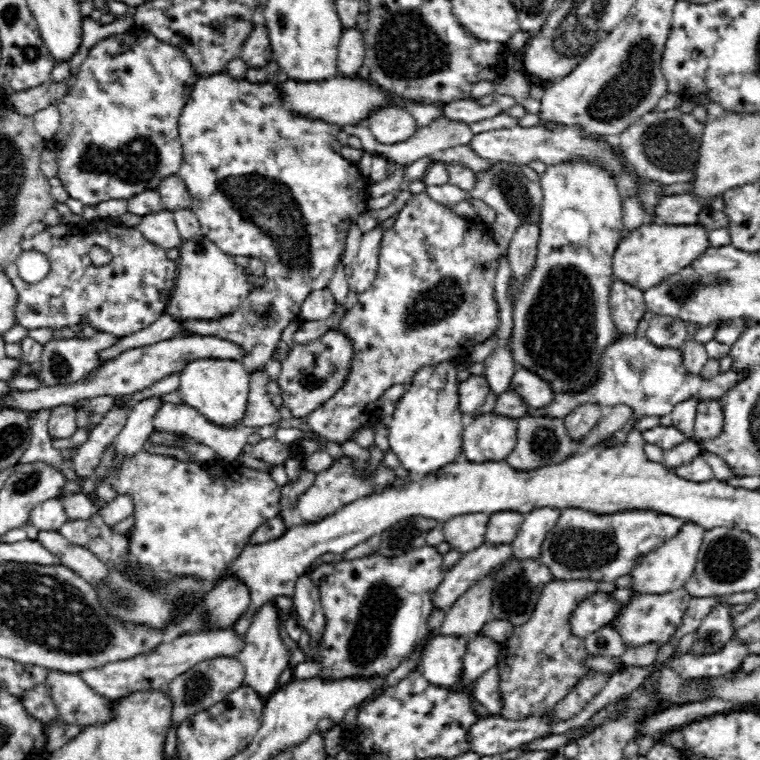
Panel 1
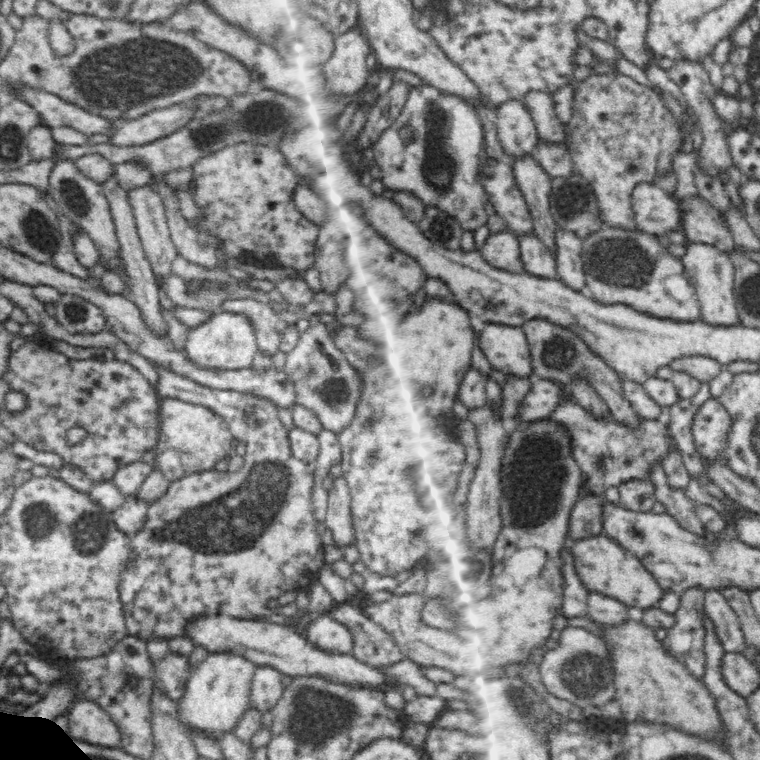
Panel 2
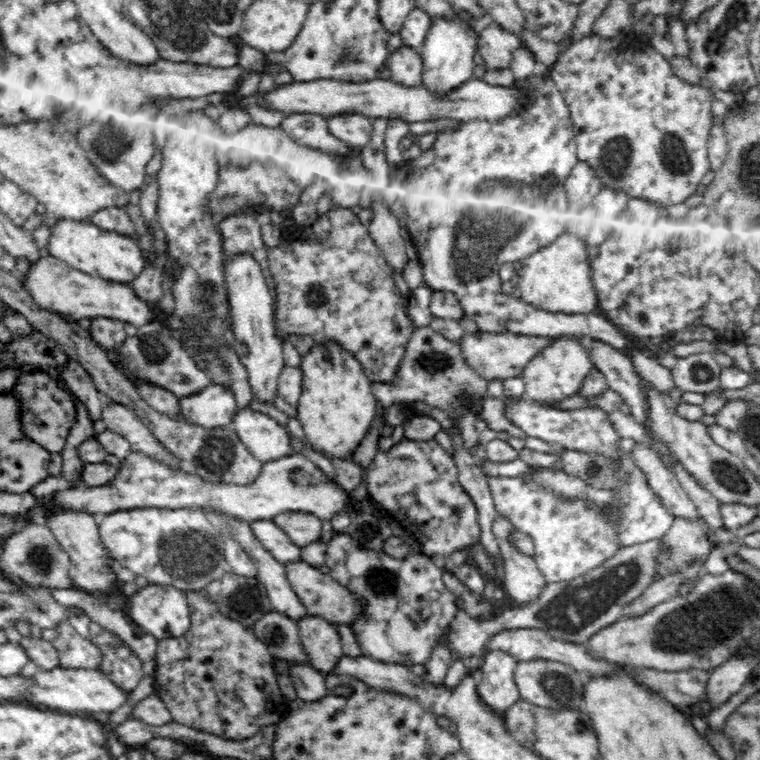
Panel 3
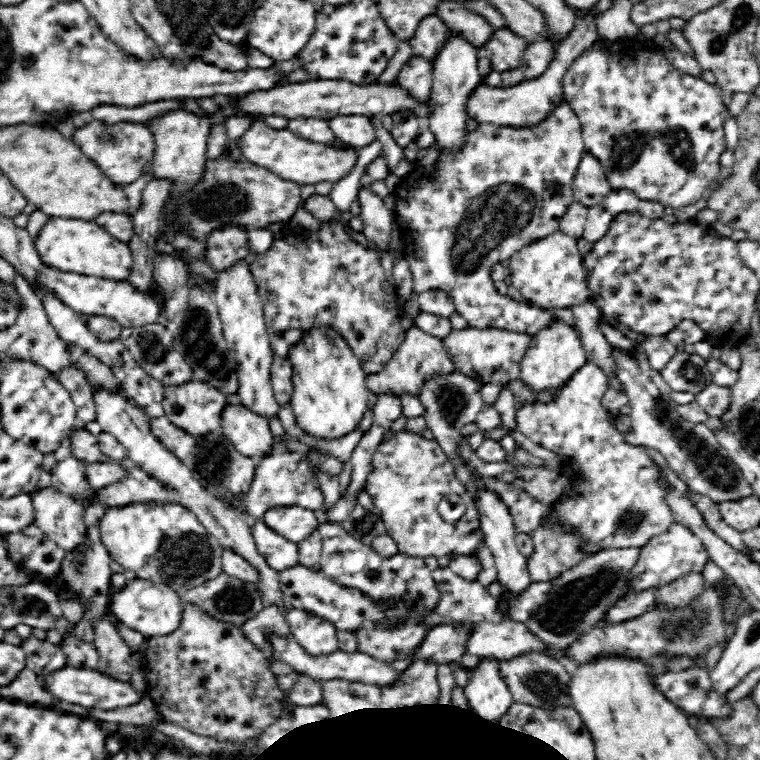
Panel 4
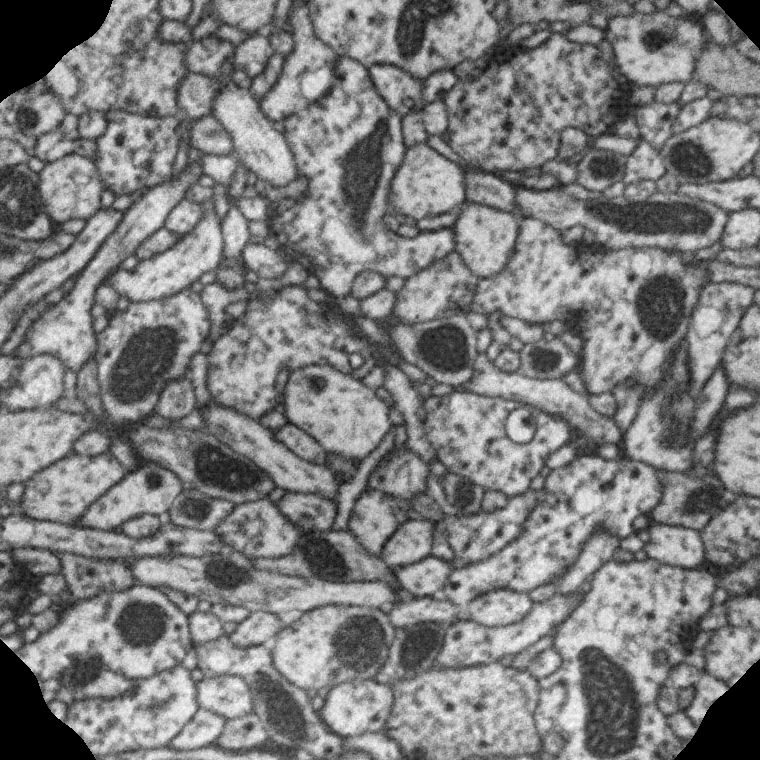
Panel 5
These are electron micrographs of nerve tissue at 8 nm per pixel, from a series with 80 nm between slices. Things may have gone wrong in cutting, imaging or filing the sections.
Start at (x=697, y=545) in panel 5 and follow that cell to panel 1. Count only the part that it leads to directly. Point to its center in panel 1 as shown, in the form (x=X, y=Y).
(x=264, y=657)

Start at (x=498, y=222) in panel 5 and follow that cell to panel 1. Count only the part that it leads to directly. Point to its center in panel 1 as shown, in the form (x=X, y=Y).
(x=217, y=388)

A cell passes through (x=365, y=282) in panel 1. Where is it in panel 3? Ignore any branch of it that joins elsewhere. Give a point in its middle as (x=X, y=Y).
(x=384, y=227)

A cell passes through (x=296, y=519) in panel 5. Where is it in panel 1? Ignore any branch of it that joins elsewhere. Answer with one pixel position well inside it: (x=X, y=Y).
(x=490, y=439)

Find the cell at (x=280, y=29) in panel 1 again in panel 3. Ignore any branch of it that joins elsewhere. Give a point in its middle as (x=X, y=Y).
(x=448, y=56)

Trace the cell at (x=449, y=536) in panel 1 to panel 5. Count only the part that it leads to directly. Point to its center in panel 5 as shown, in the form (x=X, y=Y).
(x=411, y=541)

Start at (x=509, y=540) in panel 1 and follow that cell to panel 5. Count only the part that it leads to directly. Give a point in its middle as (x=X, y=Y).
(x=428, y=577)

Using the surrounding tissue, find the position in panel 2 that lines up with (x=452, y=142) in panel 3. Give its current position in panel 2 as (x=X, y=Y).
(x=241, y=595)

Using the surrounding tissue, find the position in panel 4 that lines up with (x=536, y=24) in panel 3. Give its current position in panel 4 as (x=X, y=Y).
(x=543, y=25)

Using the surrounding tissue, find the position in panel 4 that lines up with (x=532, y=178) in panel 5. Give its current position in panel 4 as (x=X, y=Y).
(x=629, y=334)

